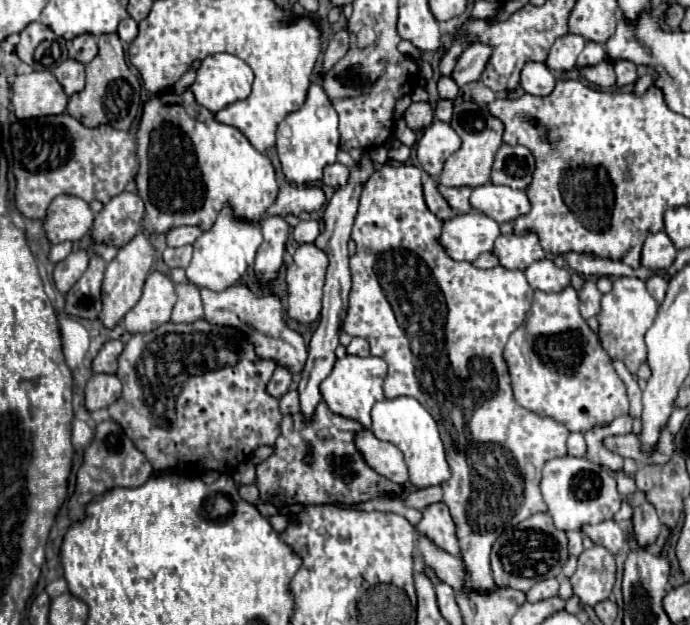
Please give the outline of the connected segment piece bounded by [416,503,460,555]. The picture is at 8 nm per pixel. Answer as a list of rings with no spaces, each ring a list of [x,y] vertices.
[[[434,503],[424,511],[422,521],[416,525],[416,529],[424,535],[428,535],[440,549],[460,555],[460,543],[456,537],[456,525],[452,521],[452,515],[444,503]]]

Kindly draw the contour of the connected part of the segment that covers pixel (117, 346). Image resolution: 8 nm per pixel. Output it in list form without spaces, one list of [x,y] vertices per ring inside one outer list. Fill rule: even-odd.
[[[108,341],[92,361],[94,373],[108,373],[114,375],[118,369],[118,357],[124,351],[124,345],[120,341]]]

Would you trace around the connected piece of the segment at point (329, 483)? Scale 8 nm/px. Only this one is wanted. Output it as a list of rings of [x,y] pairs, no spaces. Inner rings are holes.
[[[322,401],[316,407],[316,417],[310,425],[302,423],[300,415],[286,415],[280,423],[280,437],[274,445],[274,455],[256,467],[262,501],[270,503],[358,503],[380,497],[384,491],[400,493],[402,485],[380,477],[372,471],[358,449],[354,447],[354,435],[364,427],[352,419],[336,415]],[[308,445],[312,445],[312,463],[302,463]]]

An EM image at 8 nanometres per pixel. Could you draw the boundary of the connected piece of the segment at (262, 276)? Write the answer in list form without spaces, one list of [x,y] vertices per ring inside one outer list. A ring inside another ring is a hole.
[[[266,217],[260,225],[264,233],[264,243],[258,249],[256,263],[254,263],[254,275],[256,283],[266,283],[268,279],[274,279],[284,257],[284,245],[290,235],[290,227],[284,221],[284,217]]]

